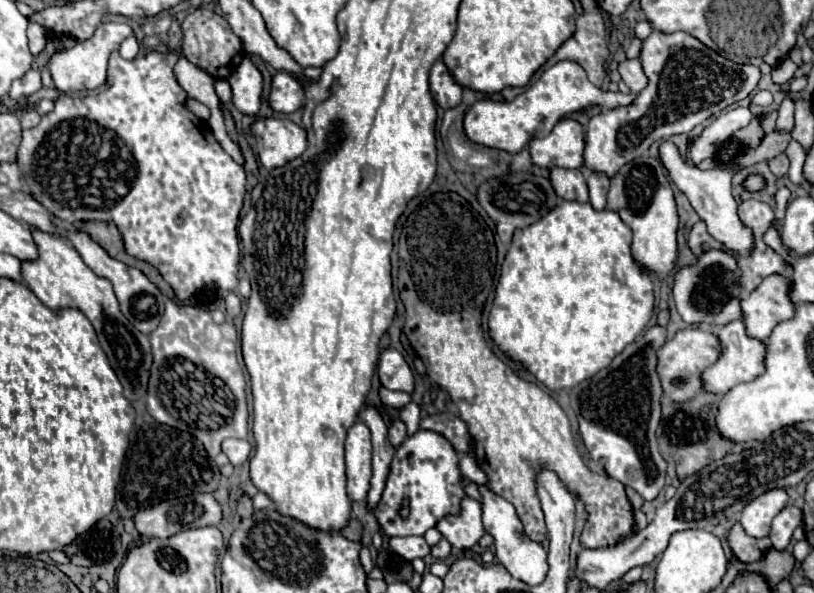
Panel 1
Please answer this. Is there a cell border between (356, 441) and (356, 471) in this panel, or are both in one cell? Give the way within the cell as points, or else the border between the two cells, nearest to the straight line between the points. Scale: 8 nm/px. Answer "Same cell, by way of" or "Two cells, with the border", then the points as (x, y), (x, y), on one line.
Same cell, by way of (357, 456)

